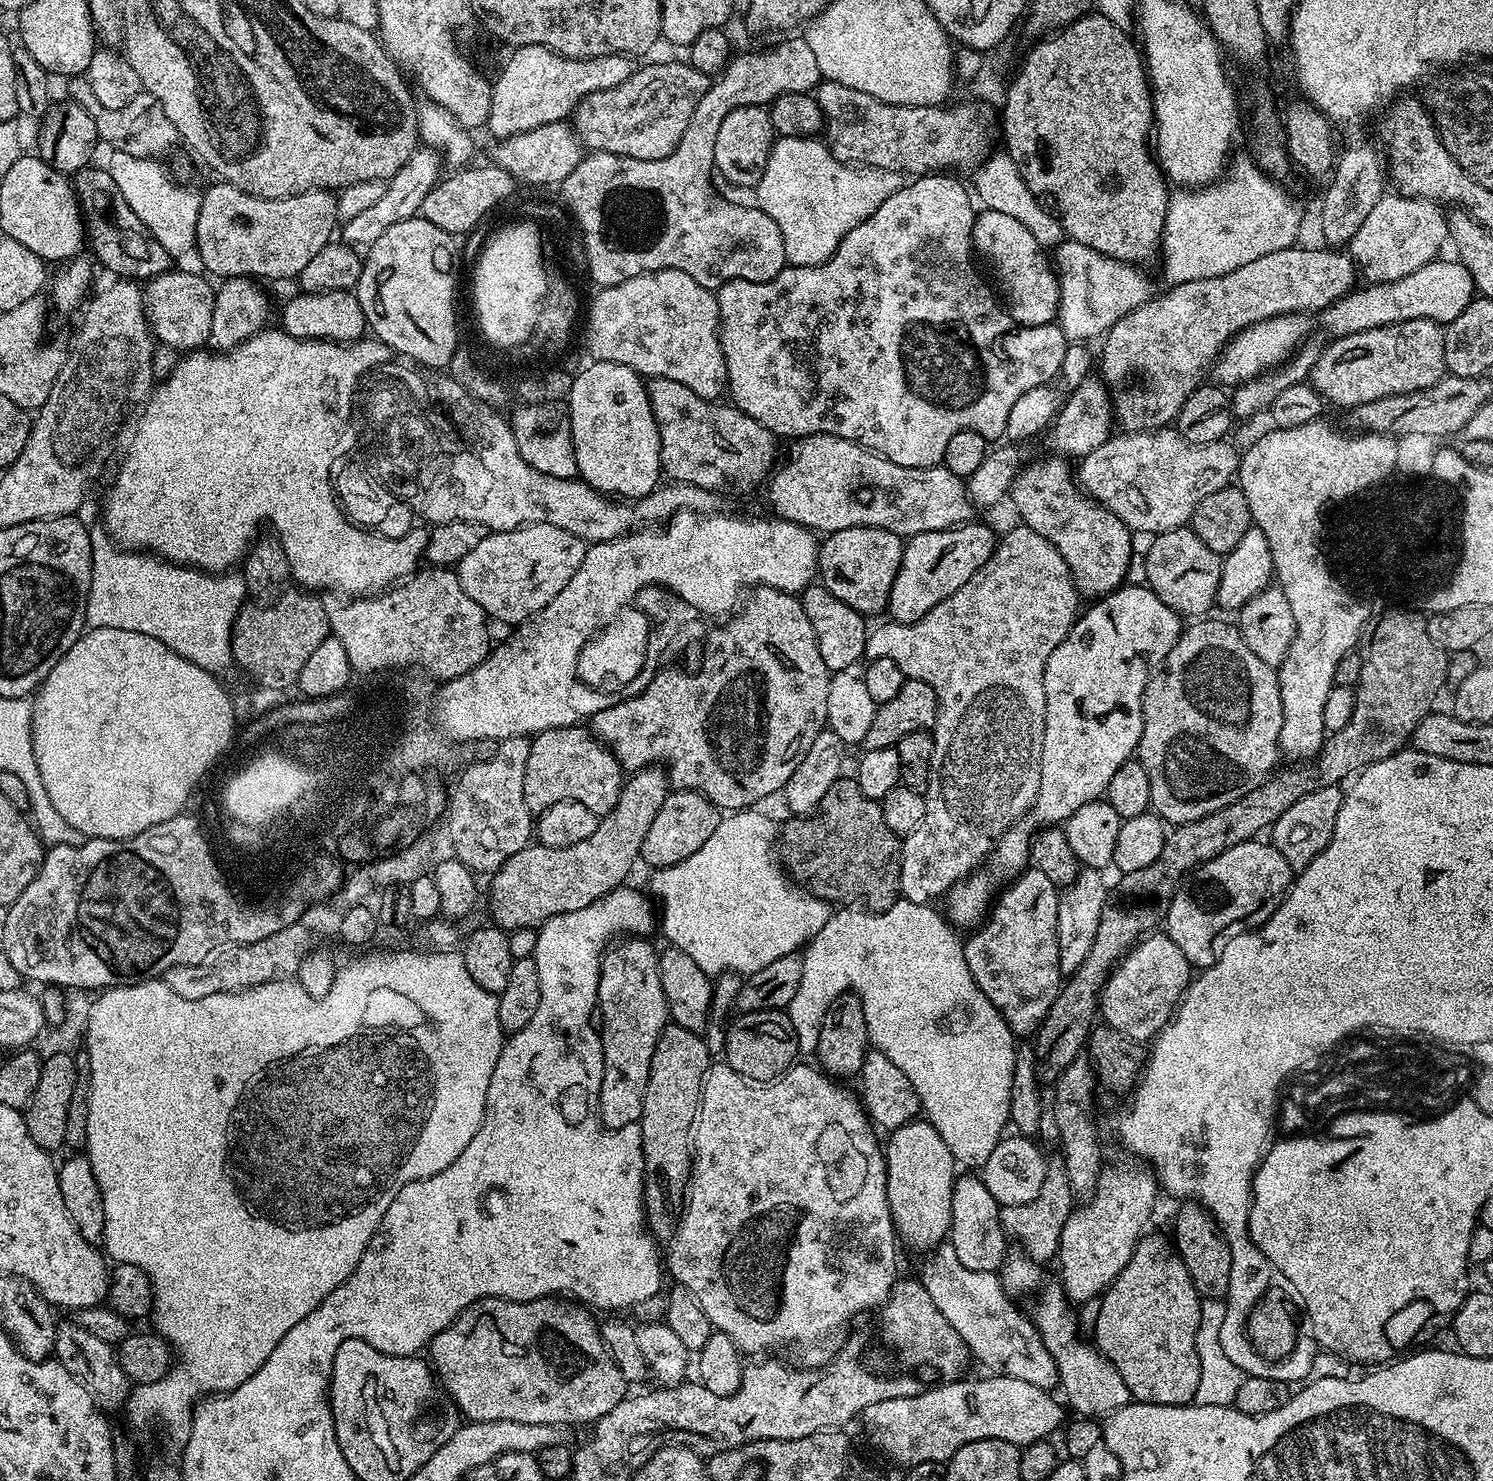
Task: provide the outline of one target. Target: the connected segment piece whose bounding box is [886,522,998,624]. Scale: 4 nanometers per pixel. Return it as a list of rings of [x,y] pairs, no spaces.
[[[965,522],[946,530],[930,530],[917,536],[907,537],[902,554],[902,562],[898,566],[898,574],[894,578],[894,586],[890,586],[887,615],[897,624],[913,624],[918,622],[938,602],[950,598],[992,557],[998,543],[997,533],[992,533],[984,524]]]

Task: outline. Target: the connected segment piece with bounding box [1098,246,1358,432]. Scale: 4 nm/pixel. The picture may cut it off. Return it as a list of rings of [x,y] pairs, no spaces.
[[[1328,246],[1300,247],[1274,250],[1274,254],[1246,262],[1246,266],[1238,266],[1238,270],[1230,270],[1230,274],[1222,274],[1218,278],[1198,278],[1173,284],[1167,289],[1169,292],[1153,295],[1142,306],[1114,322],[1112,329],[1103,337],[1104,349],[1100,356],[1098,352],[1098,376],[1111,395],[1115,423],[1125,432],[1154,432],[1158,428],[1169,427],[1182,410],[1188,395],[1200,387],[1205,379],[1204,371],[1215,365],[1228,341],[1242,329],[1269,320],[1271,316],[1289,316],[1292,312],[1321,313],[1357,287],[1358,265],[1351,255]]]

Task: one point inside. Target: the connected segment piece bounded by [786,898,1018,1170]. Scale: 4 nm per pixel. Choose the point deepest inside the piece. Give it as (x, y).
(923, 1009)

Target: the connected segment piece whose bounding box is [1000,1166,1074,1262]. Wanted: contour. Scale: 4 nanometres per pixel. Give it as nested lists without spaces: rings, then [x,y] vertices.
[[[1049,1167],[1046,1178],[1042,1182],[1042,1190],[1038,1190],[1038,1198],[1025,1204],[1005,1204],[1000,1210],[1000,1224],[1004,1227],[1005,1237],[1017,1236],[1020,1239],[1023,1255],[1037,1262],[1055,1261],[1060,1250],[1062,1226],[1066,1226],[1066,1218],[1072,1213],[1074,1195],[1063,1167]]]

